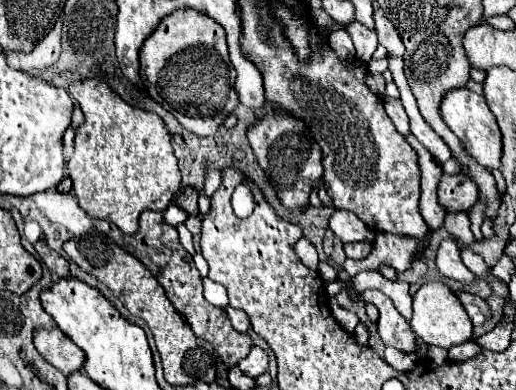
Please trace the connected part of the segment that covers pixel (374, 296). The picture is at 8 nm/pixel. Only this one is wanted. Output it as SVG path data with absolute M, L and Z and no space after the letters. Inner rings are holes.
M367 289L367 291L363 291L363 299L371 301L379 309L377 329L379 329L381 341L385 345L395 347L403 353L417 351L415 333L411 331L409 321L395 309L393 301L387 295L383 295L381 291L375 291L375 289Z

